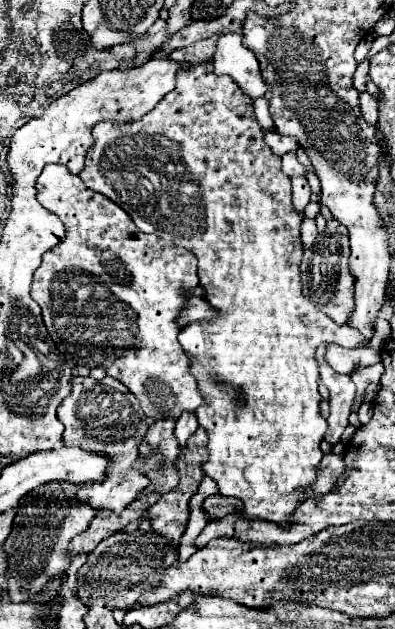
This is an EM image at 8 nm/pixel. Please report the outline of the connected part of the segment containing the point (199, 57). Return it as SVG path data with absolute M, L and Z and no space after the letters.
M220 33L208 37L208 39L202 39L202 41L196 41L192 43L190 47L184 47L184 49L178 49L170 55L170 59L174 61L180 61L180 63L190 63L190 65L196 65L196 63L208 63L212 61L214 53L216 53L216 43L220 39Z

